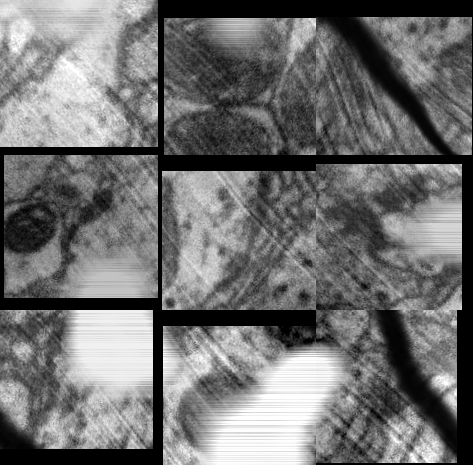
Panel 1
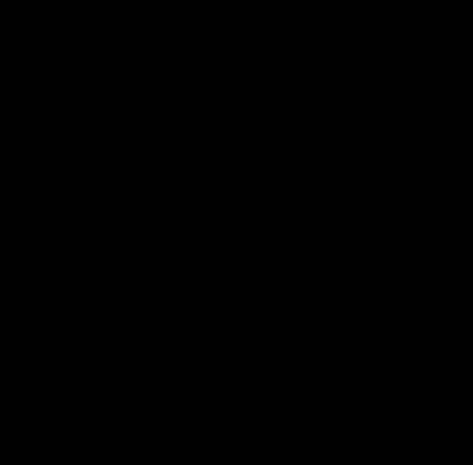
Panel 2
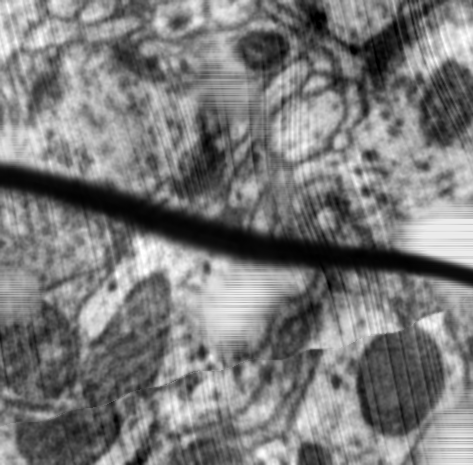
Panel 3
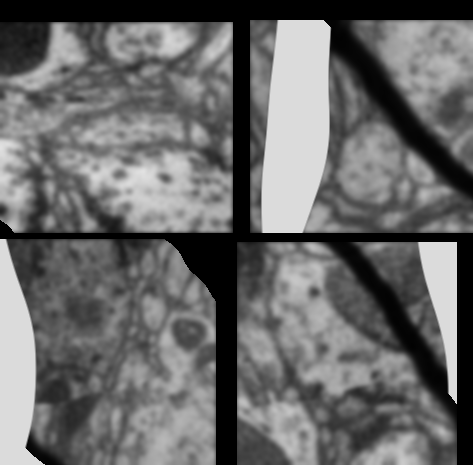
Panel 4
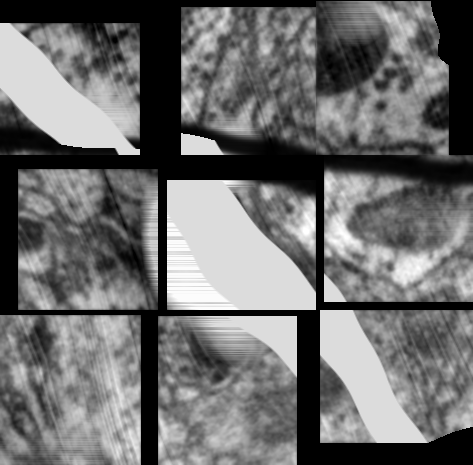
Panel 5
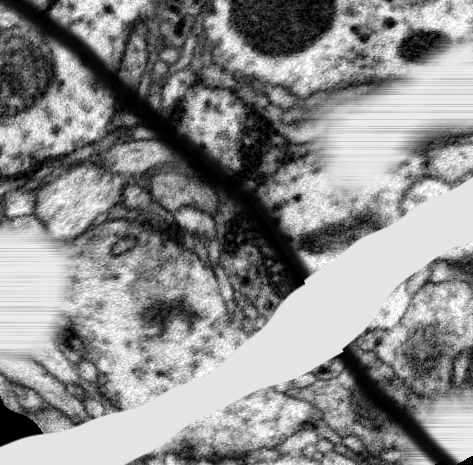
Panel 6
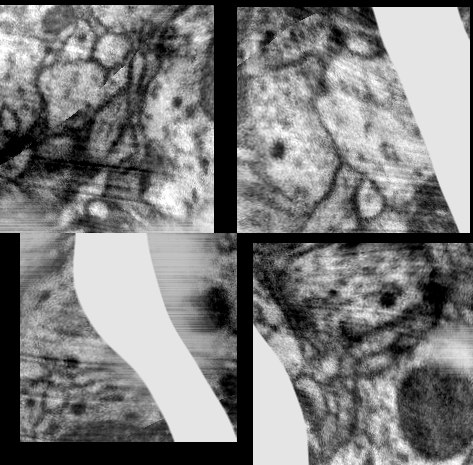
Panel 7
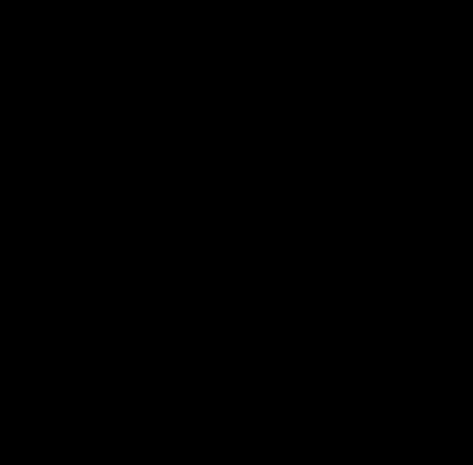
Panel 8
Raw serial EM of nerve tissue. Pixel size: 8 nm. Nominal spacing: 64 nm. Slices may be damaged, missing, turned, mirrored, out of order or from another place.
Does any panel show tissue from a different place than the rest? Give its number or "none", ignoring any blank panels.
none

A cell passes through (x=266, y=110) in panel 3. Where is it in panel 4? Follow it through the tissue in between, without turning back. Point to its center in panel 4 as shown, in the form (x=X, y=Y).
(x=418, y=166)

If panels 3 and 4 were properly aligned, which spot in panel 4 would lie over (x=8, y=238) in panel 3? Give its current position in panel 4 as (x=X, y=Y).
(x=79, y=293)

